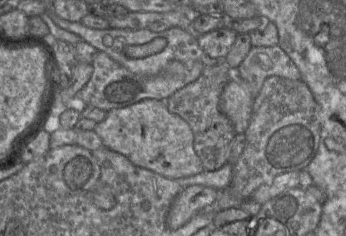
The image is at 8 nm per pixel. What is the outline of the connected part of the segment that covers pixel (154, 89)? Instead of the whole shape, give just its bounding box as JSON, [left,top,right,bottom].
[76,51,206,112]

